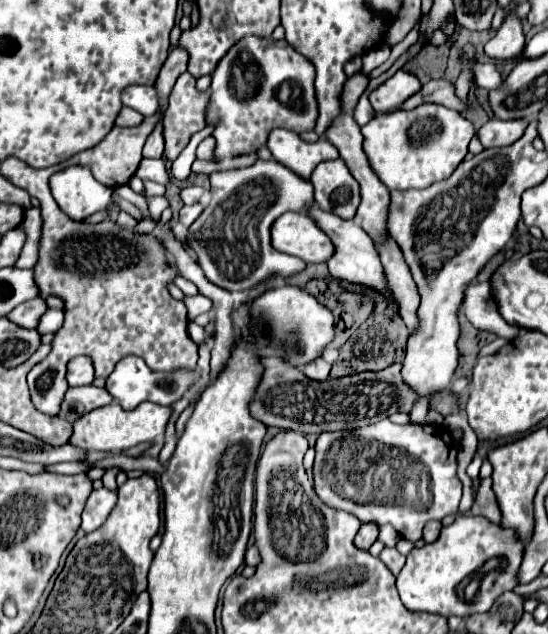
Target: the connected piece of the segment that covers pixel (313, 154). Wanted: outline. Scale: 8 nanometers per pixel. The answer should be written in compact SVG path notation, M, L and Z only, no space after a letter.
M273 130L269 134L267 148L279 164L305 180L309 178L307 172L311 172L319 162L335 160L339 156L339 152L325 138L317 140L315 144L307 144L291 130Z

